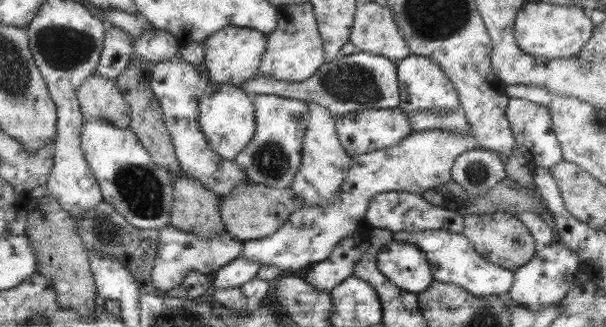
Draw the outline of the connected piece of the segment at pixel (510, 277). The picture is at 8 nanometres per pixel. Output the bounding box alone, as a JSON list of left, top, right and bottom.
[393,230,514,298]

